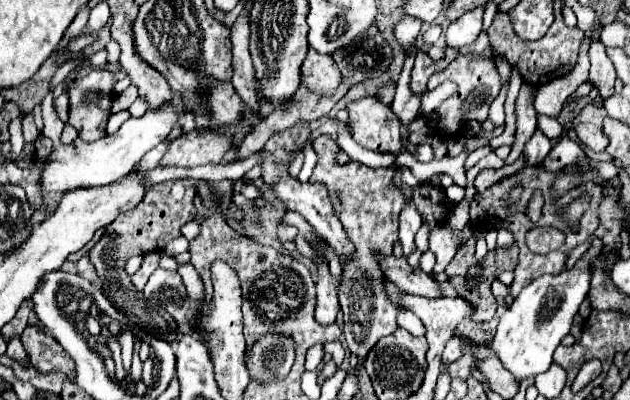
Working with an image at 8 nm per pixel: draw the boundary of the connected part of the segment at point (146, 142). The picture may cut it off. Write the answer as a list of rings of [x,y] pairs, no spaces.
[[[49,91],[42,104],[43,130],[42,136],[51,138],[53,141],[53,153],[47,159],[45,171],[41,175],[43,193],[65,193],[69,189],[77,187],[97,187],[97,185],[109,185],[117,181],[119,177],[127,175],[133,165],[141,161],[141,157],[151,151],[155,145],[165,141],[165,137],[171,133],[171,129],[179,123],[181,115],[185,113],[183,101],[167,101],[159,109],[149,109],[143,117],[131,117],[127,119],[121,129],[113,135],[107,135],[99,141],[85,143],[77,139],[73,145],[61,145],[60,135],[64,123],[59,119],[53,105],[53,91]]]

